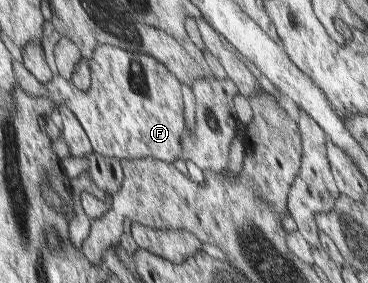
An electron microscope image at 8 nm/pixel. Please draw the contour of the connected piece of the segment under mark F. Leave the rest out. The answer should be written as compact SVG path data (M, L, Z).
M104 43L96 48L92 59L92 86L88 91L77 88L73 83L74 96L65 104L78 116L92 142L92 148L102 156L118 160L158 160L176 162L183 157L183 138L188 132L186 86L164 62L150 54L130 52Z

